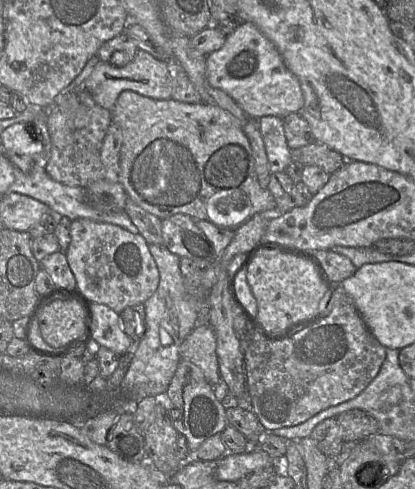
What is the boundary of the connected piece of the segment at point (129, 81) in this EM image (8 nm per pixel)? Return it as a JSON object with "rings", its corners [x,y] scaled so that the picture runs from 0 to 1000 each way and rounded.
{"rings":[[[333,100],[323,121],[296,137],[275,137],[239,127],[202,166],[200,178],[219,192],[236,215],[270,227],[287,194],[304,184],[371,204],[410,202],[419,184],[424,141],[434,141],[434,137],[419,123],[386,125],[357,106]]]}

